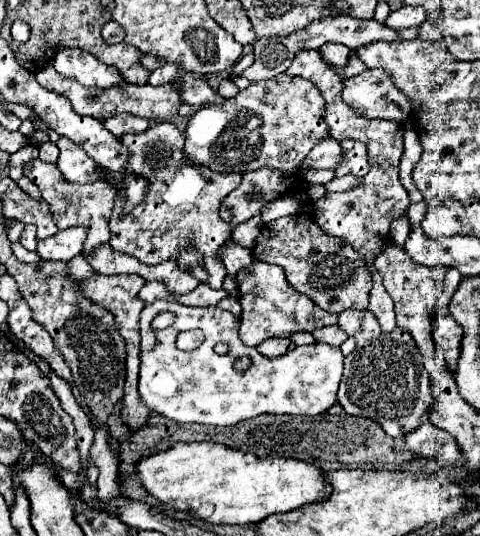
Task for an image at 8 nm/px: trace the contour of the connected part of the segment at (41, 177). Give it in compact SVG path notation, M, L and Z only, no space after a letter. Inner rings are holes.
M40 159L28 161L24 165L24 175L40 189L42 199L50 205L50 211L54 215L54 221L58 229L68 229L68 227L86 227L88 229L88 239L82 255L92 253L98 245L108 243L110 239L110 229L108 229L108 211L112 211L112 199L116 191L108 187L108 183L90 183L90 185L76 185L68 183L64 175L60 175L60 169L54 163L44 163Z

